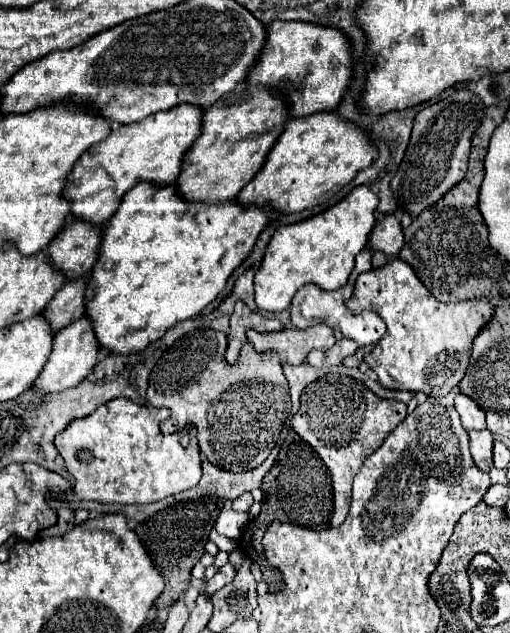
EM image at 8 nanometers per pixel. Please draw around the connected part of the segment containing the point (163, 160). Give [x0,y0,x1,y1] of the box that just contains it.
[61,105,201,225]

